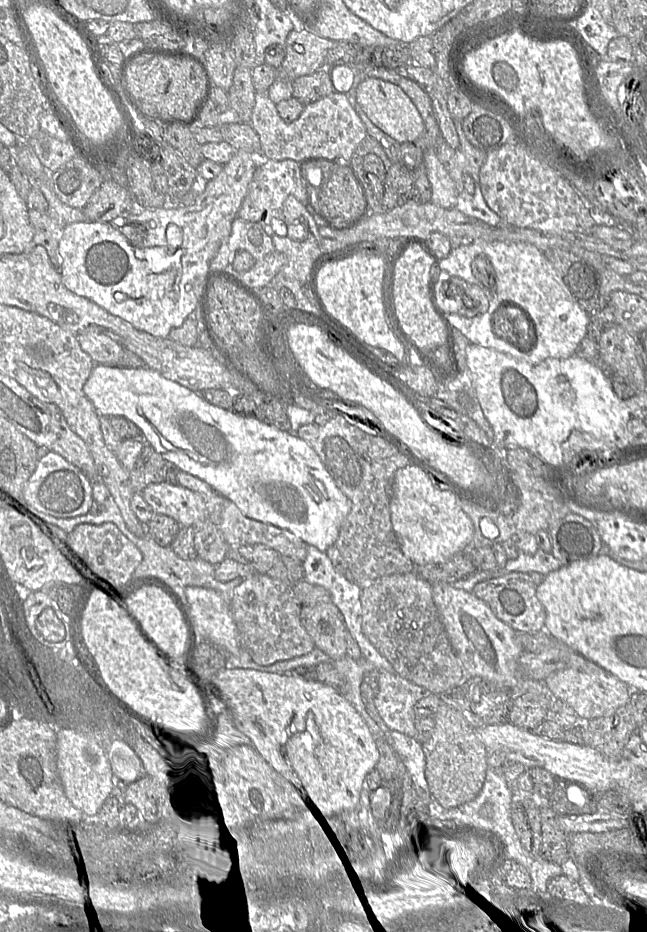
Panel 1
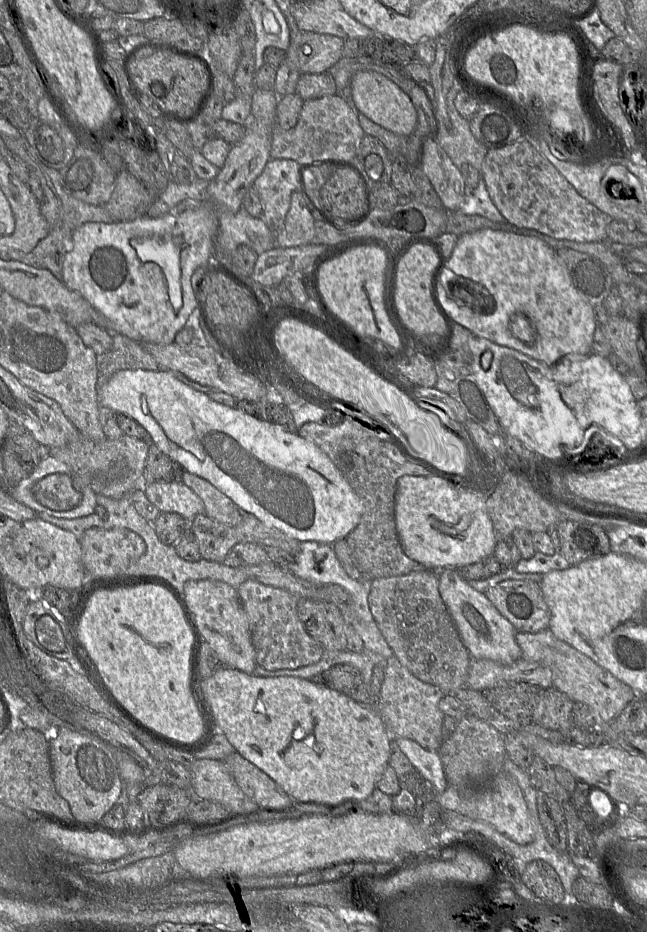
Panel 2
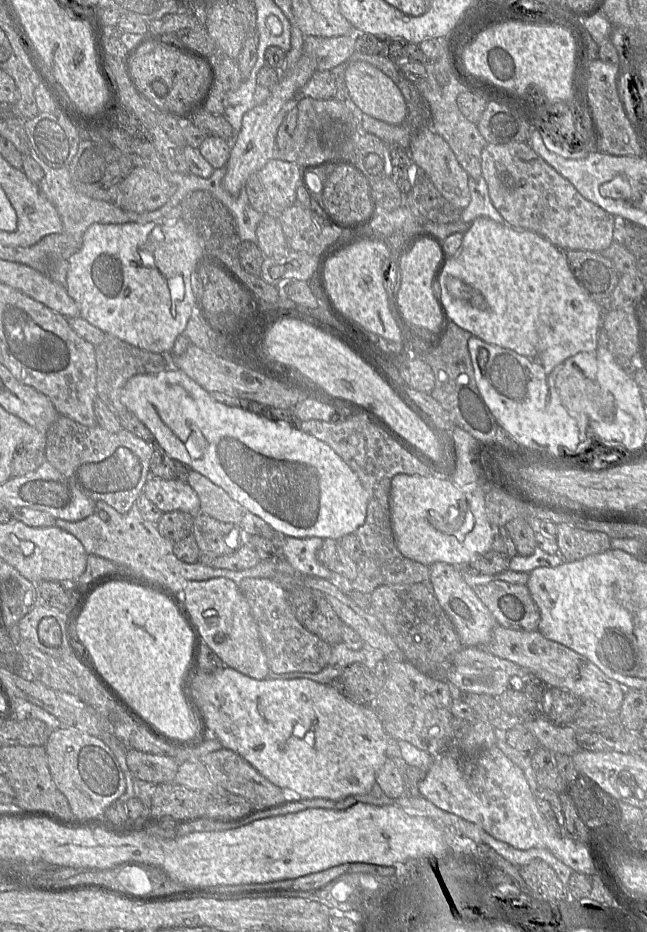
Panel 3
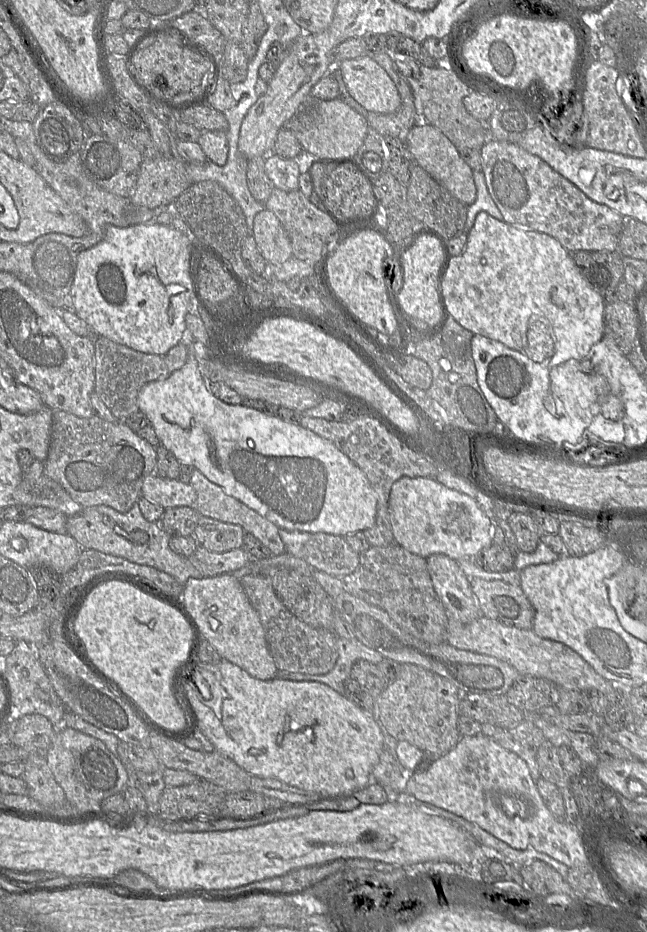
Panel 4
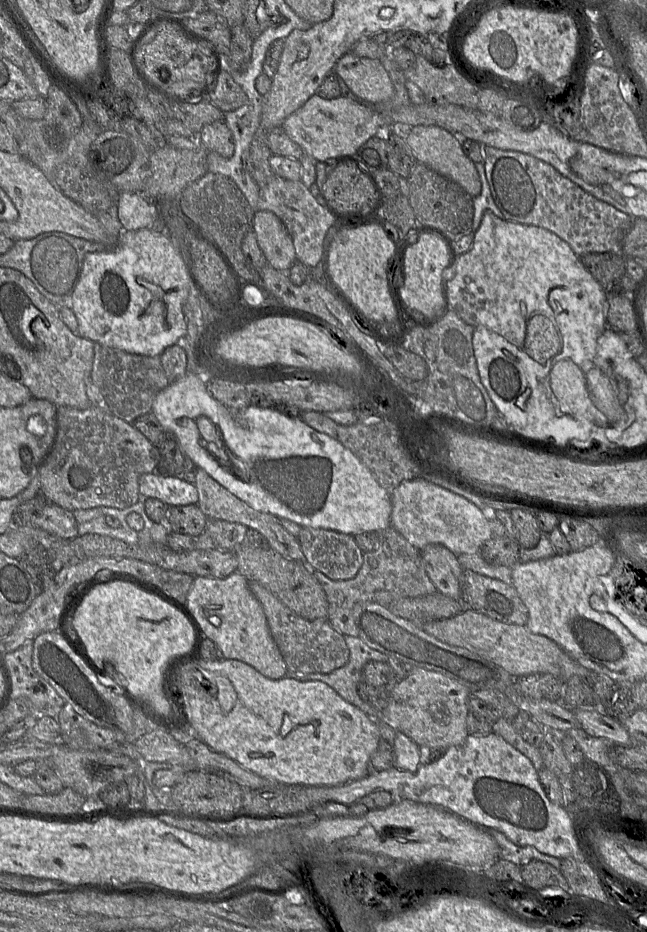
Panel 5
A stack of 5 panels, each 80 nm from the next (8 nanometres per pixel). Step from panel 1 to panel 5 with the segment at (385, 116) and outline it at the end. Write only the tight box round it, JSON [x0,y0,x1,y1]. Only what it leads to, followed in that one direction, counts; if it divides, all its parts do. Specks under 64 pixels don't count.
[334,52,394,104]

